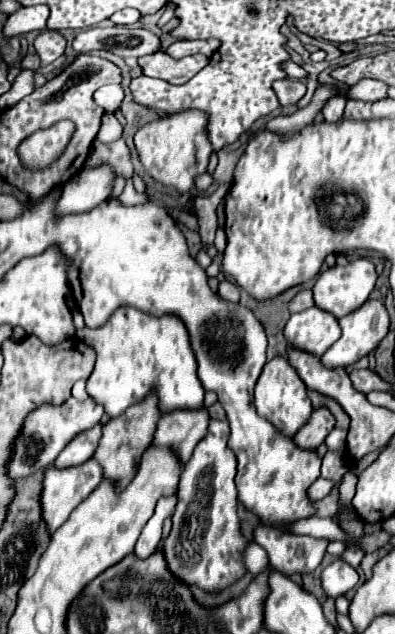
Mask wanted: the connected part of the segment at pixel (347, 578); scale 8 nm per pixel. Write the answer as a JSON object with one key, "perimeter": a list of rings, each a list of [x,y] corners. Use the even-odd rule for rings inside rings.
{"perimeter":[[[334,560],[324,572],[322,572],[322,586],[328,596],[336,598],[340,594],[346,594],[350,588],[358,584],[358,572],[344,560]]]}

